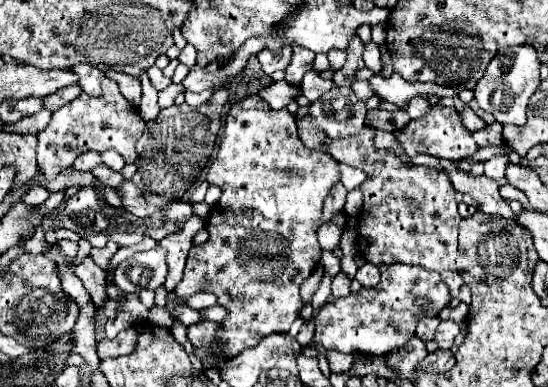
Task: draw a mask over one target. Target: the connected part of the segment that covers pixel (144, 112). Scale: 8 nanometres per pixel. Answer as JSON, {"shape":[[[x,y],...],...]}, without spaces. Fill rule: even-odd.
{"shape":[[[144,71],[138,75],[138,79],[140,79],[140,85],[142,85],[142,101],[138,105],[138,113],[140,113],[140,117],[144,121],[152,121],[160,111],[160,107],[158,107],[158,91],[154,89],[154,85],[150,83],[150,79],[148,79],[148,75]]]}

